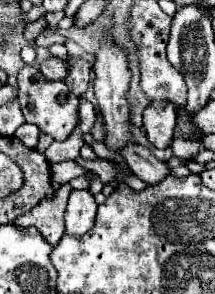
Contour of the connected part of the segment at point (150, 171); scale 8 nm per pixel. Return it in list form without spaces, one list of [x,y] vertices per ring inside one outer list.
[[[128,142],[126,146],[120,148],[120,156],[126,160],[128,168],[144,182],[148,184],[158,184],[162,178],[168,176],[168,166],[164,162],[160,162],[158,158],[154,160],[154,156],[150,154],[148,148],[136,144],[136,142]]]

